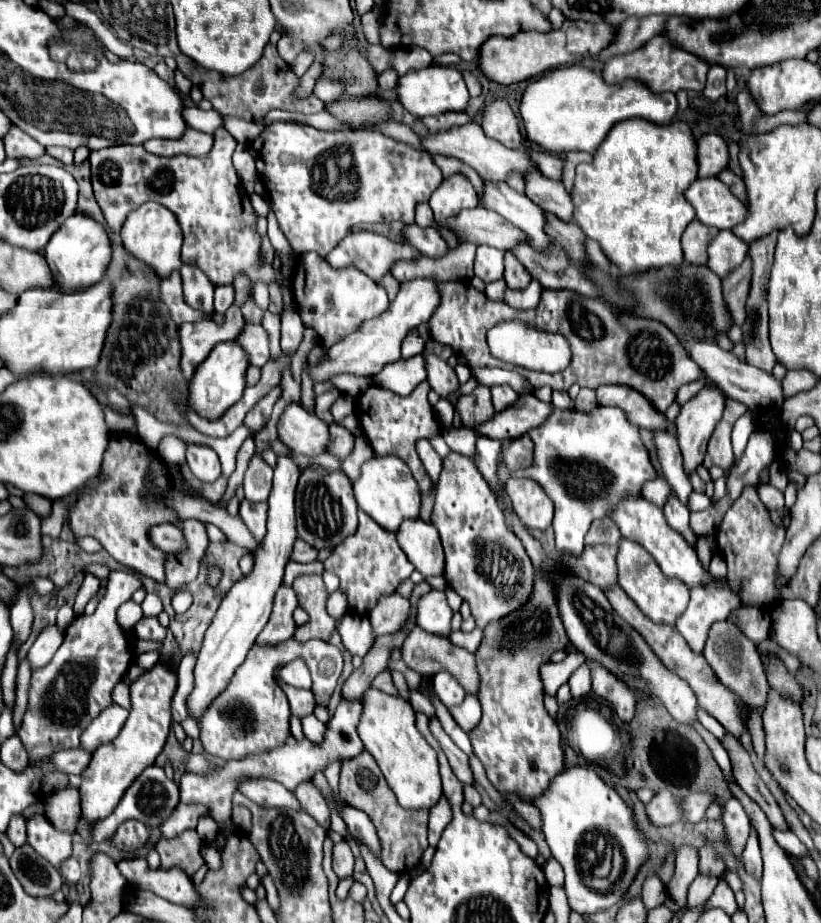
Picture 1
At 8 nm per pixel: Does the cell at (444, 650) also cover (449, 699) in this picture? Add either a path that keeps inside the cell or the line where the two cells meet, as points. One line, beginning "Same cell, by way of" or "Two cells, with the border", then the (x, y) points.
Two cells, with the border (433, 677), (434, 675), (441, 673), (442, 671), (447, 671), (458, 680), (458, 683), (462, 685), (463, 690), (466, 691), (467, 694)

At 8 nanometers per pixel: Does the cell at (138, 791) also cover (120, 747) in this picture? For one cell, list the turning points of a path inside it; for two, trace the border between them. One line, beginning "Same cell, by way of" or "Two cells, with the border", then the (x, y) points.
Two cells, with the border (97, 822), (106, 819), (108, 815), (112, 814), (112, 811), (122, 800), (126, 789), (142, 774), (144, 769), (154, 764)

